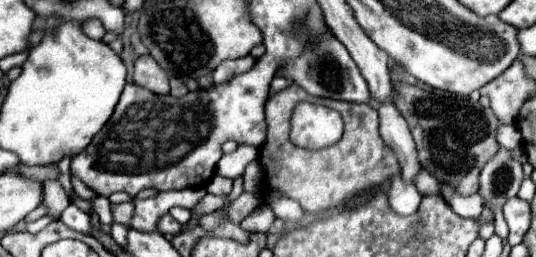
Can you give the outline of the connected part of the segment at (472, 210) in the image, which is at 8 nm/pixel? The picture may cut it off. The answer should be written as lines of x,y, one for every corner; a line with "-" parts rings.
448,188
448,200
446,200
462,218
478,218
482,212
482,200
478,194
474,194
472,198
460,198
456,194
452,194
452,190

